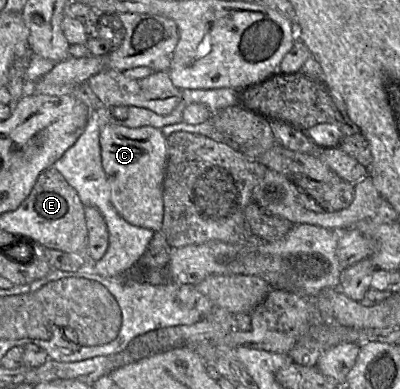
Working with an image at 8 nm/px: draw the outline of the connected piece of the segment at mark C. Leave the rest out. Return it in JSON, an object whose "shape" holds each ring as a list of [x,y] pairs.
{"shape":[[[105,125],[100,132],[101,161],[110,185],[110,200],[128,223],[159,232],[164,215],[163,183],[167,164],[166,137],[152,126]]]}

